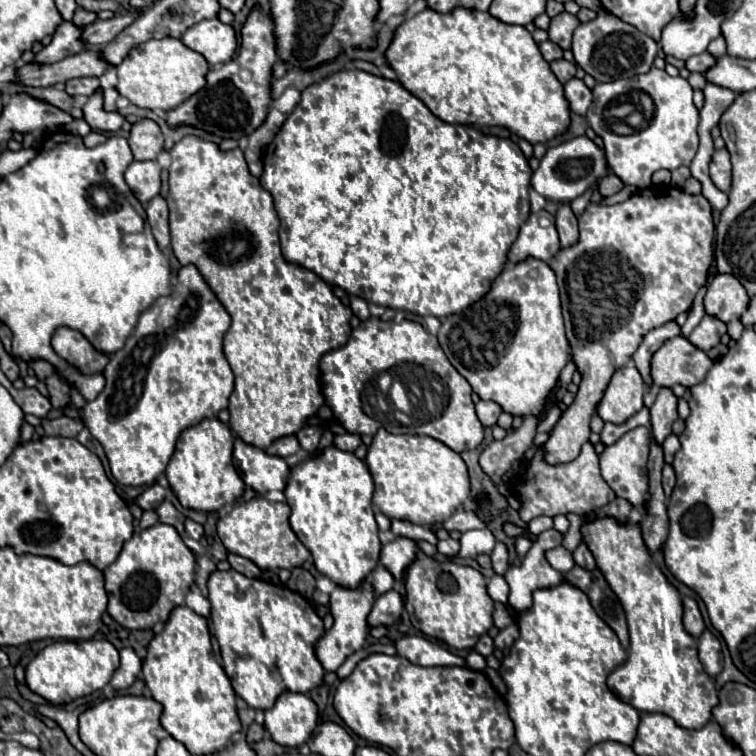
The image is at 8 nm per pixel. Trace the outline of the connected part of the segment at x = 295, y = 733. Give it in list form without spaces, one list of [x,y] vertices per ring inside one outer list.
[[[283,692],[277,704],[265,712],[265,730],[287,748],[305,744],[317,726],[317,706],[307,694]]]

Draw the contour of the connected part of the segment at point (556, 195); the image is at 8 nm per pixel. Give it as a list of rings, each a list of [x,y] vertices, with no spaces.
[[[575,136],[571,140],[561,142],[559,146],[547,150],[539,168],[533,172],[531,184],[547,200],[573,202],[575,198],[583,196],[589,188],[595,188],[607,172],[609,172],[609,166],[607,166],[607,156],[605,156],[603,148],[599,148],[587,136]]]

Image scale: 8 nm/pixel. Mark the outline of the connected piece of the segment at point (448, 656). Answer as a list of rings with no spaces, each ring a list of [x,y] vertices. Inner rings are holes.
[[[403,636],[395,642],[397,654],[419,666],[465,666],[465,660],[423,636]]]

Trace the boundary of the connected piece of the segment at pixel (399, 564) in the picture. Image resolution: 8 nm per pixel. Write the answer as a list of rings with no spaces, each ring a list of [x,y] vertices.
[[[395,536],[391,542],[383,544],[379,562],[391,572],[395,582],[401,582],[407,566],[417,558],[419,552],[421,550],[419,550],[415,540],[403,538],[403,536]]]

